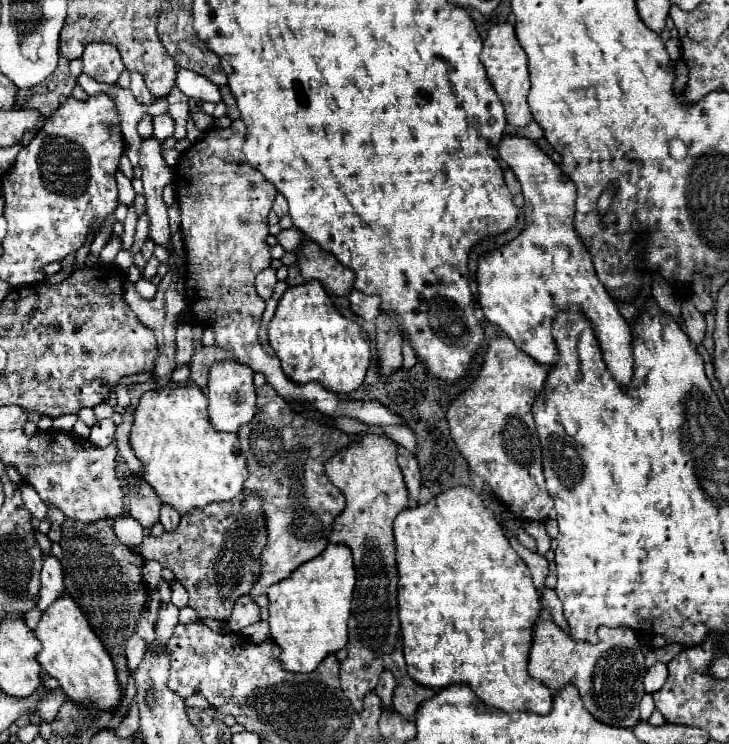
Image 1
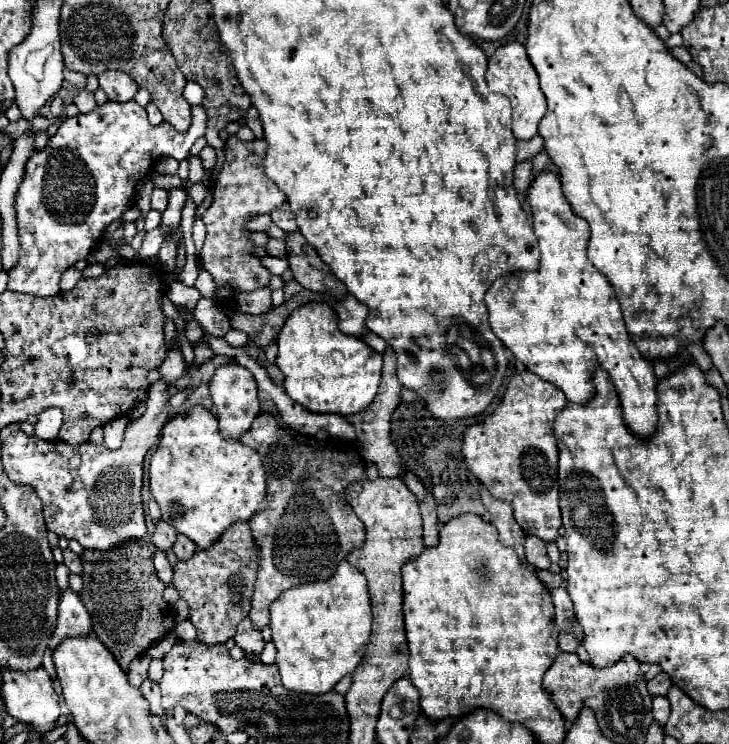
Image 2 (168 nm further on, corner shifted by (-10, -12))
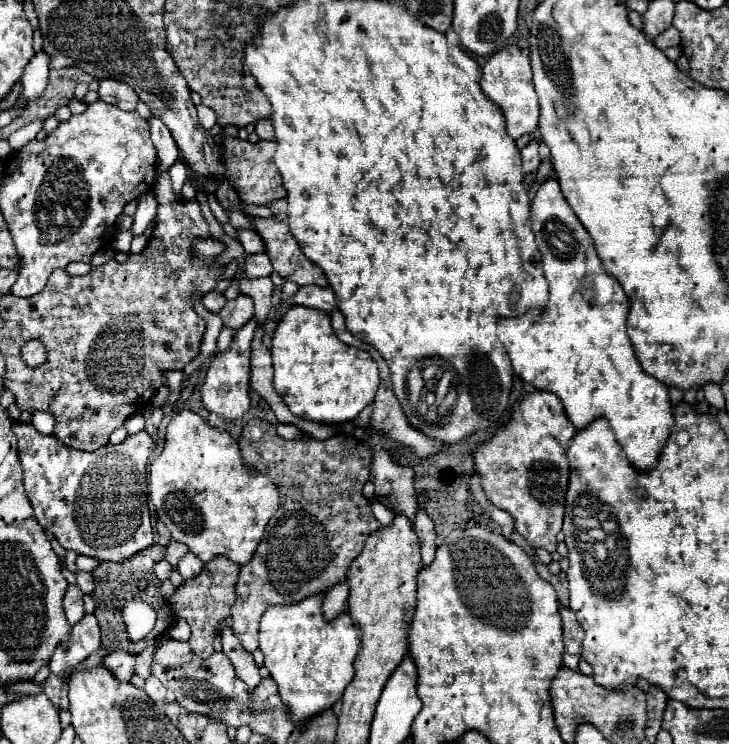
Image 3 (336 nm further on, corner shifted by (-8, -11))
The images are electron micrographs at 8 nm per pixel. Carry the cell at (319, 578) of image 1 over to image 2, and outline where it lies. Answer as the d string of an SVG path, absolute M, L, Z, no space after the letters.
M343 560L335 574L325 582L307 582L295 588L289 588L271 604L271 630L273 642L277 646L277 666L283 678L283 686L295 692L307 694L325 694L345 676L351 674L359 660L365 656L369 634L371 634L371 604L365 578Z

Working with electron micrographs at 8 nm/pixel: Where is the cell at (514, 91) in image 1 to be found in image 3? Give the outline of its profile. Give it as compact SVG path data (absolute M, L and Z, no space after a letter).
M517 45L503 47L495 55L491 55L489 61L483 65L483 75L479 81L481 91L485 93L485 97L491 103L501 107L501 111L505 115L505 123L507 123L507 133L513 139L535 133L535 129L539 125L539 101L537 101L537 93L531 83L531 75L533 75L533 71L529 65L529 57L523 55Z

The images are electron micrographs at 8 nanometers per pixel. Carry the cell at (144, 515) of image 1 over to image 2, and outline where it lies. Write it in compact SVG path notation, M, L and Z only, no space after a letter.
M159 520L159 522L155 524L155 532L153 532L153 536L151 536L151 542L153 542L159 550L169 550L169 548L173 546L173 542L175 542L175 536L177 536L175 528L171 528L165 520Z

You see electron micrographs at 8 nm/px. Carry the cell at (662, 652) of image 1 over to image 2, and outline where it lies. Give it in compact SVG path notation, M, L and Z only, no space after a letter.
M659 672L653 680L647 682L647 690L649 694L667 694L667 690L673 686L671 678L665 672Z

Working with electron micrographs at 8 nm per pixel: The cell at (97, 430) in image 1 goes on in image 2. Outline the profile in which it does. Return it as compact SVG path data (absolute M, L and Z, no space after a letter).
M123 416L123 418L115 418L111 422L107 422L103 426L105 430L105 436L103 436L103 444L109 448L109 450L117 450L121 446L121 440L123 440L123 432L125 432L125 426L129 422L129 416Z

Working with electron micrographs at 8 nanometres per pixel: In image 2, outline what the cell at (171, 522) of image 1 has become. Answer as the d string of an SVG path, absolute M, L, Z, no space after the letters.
M183 534L177 536L177 540L175 540L175 544L173 544L173 552L177 554L179 560L191 556L191 552L195 552L195 550L197 550L197 548L195 548L195 542L187 540L187 536L183 536Z

